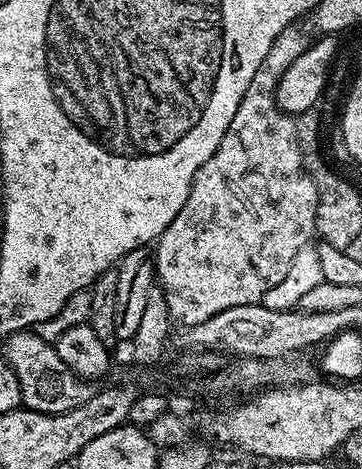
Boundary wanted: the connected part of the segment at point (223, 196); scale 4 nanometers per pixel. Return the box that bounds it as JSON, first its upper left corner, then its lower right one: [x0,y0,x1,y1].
[156,25,318,328]

